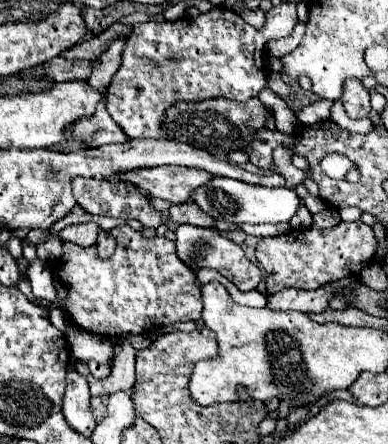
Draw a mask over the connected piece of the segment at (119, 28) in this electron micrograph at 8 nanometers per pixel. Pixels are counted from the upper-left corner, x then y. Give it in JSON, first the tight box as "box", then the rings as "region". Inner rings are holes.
{"box":[61,23,131,61],"region":[[[115,23],[109,29],[105,29],[101,35],[91,37],[87,41],[83,41],[83,43],[67,49],[65,53],[61,53],[61,57],[65,57],[67,61],[75,61],[75,59],[95,61],[113,43],[113,39],[117,39],[119,35],[129,35],[129,33],[131,33],[131,27],[121,25],[121,23]]]}

